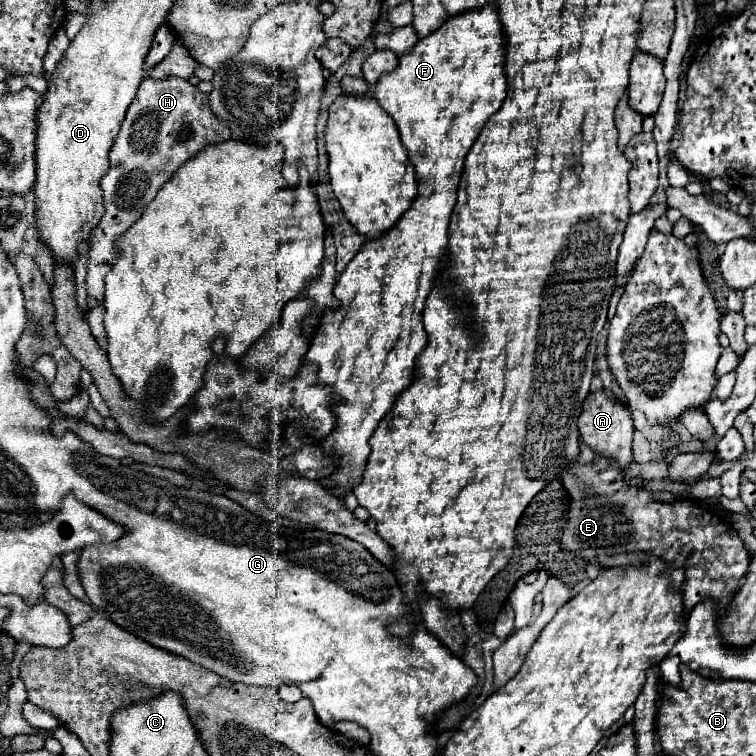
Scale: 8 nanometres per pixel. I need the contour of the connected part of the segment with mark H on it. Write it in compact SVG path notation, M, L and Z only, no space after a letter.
M168 76L166 80L142 80L138 94L126 112L120 134L110 150L110 170L100 182L104 190L106 214L90 236L86 264L88 296L102 302L104 276L118 258L116 238L142 216L144 208L150 204L162 184L168 182L174 172L184 162L192 160L202 148L224 140L230 140L230 128L212 114L208 94L202 94L196 86L178 76Z

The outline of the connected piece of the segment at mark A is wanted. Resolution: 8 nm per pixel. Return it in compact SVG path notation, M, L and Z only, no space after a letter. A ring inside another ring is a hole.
M594 392L584 400L582 414L578 416L578 432L580 440L594 450L596 456L604 456L608 460L614 460L620 470L626 470L632 464L632 418L626 406L618 400L608 398L604 392Z

